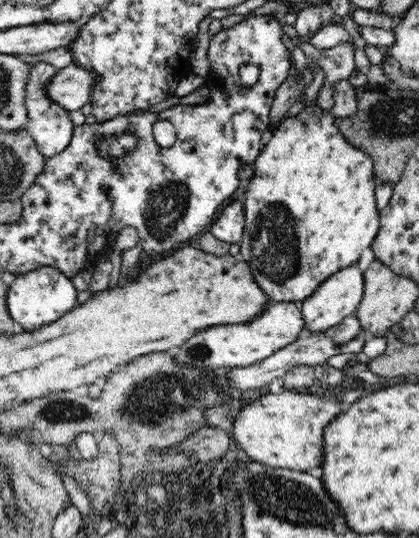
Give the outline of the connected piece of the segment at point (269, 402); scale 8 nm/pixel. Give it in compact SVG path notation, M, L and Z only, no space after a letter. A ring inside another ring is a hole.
M285 389L281 394L268 393L249 401L233 417L230 439L238 444L248 458L274 468L305 471L316 468L322 450L324 426L340 414L340 404L318 395Z

